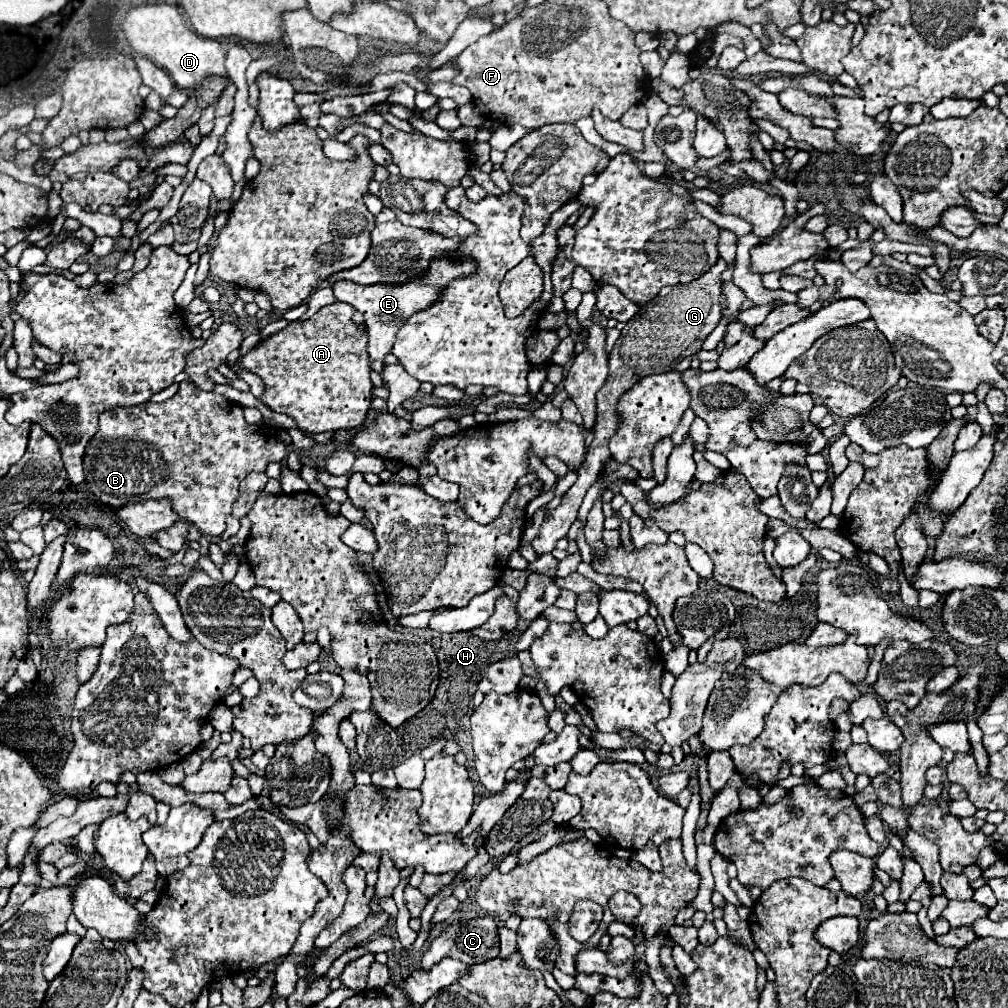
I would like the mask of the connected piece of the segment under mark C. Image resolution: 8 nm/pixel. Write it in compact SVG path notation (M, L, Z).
M475 918L475 920L459 920L453 922L441 936L437 936L429 950L425 952L423 960L421 960L421 968L429 970L433 964L437 964L441 958L455 958L461 960L463 964L479 964L479 962L487 962L491 958L499 956L499 936L497 936L497 924L493 918Z

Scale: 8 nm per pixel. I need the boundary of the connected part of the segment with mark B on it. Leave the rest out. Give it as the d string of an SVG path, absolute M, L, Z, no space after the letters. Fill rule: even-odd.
M181 382L177 394L161 404L145 402L103 412L99 416L99 430L85 450L83 470L89 490L105 506L123 508L127 502L171 498L179 518L193 522L207 536L221 536L225 518L239 496L241 480L253 470L265 472L269 462L281 462L285 454L287 444L279 440L275 428L269 428L265 422L247 424L239 404L229 402L221 394L203 392L191 382Z

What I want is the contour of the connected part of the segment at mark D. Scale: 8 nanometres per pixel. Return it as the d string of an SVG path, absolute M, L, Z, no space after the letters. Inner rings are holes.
M151 4L133 8L127 18L121 22L123 32L137 54L143 54L159 68L167 70L177 88L193 88L209 76L227 78L225 72L225 54L217 40L209 40L191 30L185 22L185 16L169 4Z

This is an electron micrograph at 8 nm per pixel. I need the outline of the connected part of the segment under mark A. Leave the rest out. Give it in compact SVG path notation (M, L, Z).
M343 302L327 304L313 318L303 322L301 320L289 322L287 328L261 340L257 348L241 356L237 362L265 382L265 394L261 402L265 402L277 412L293 416L297 420L297 426L307 432L341 430L341 428L355 428L363 424L373 398L371 392L373 382L369 378L371 360L367 356L367 330L353 322L353 314L355 308L351 308L349 304Z

